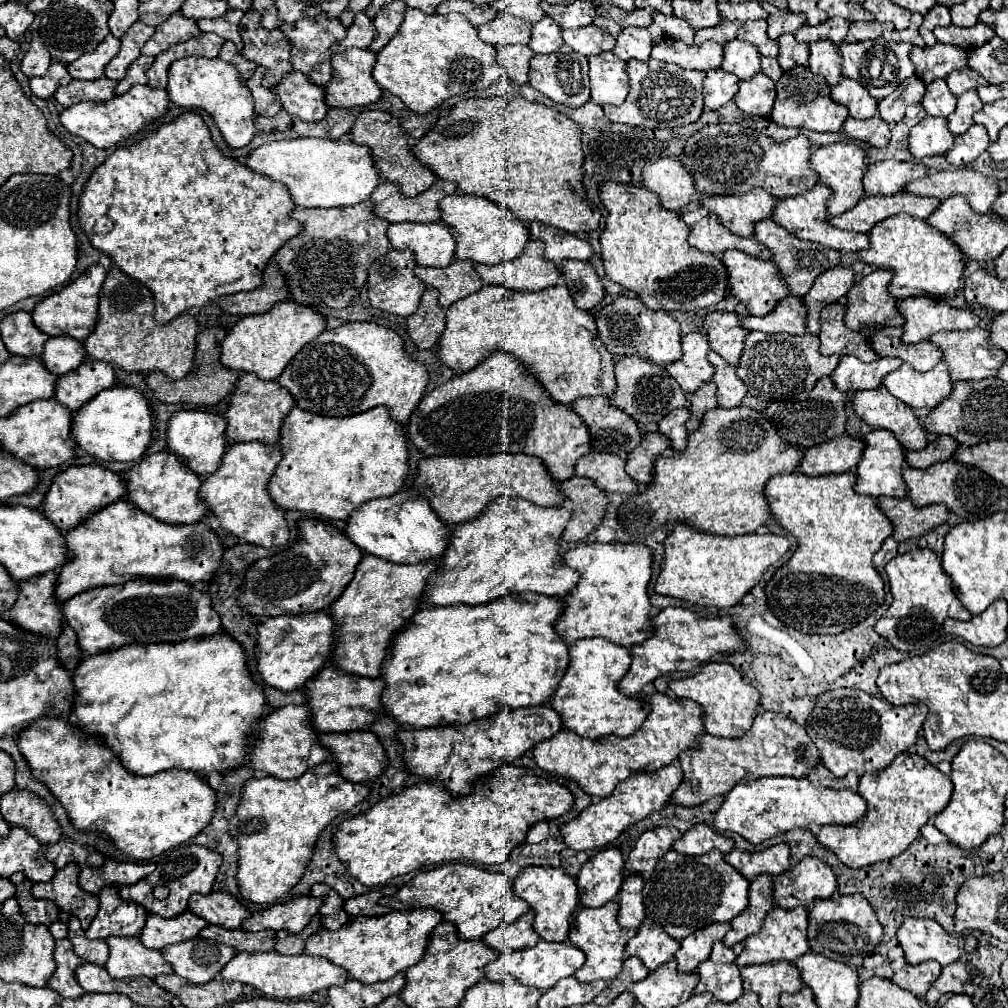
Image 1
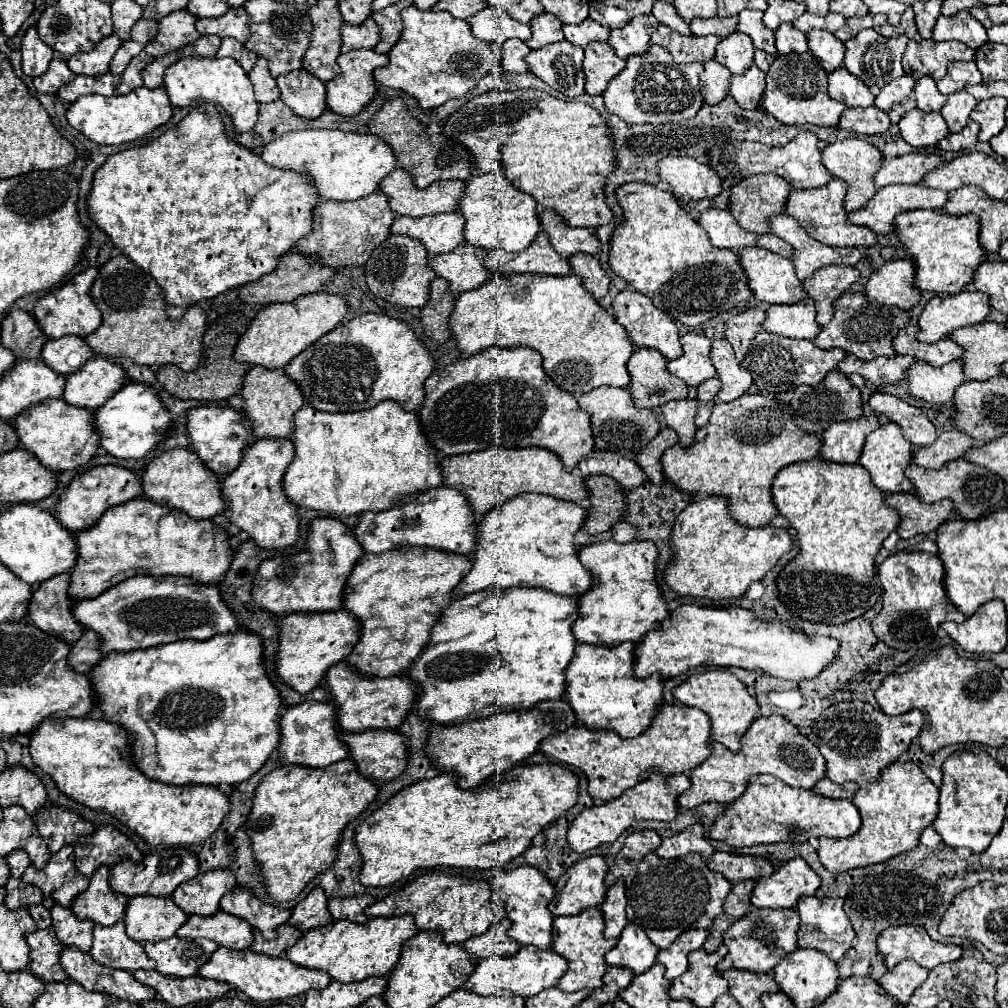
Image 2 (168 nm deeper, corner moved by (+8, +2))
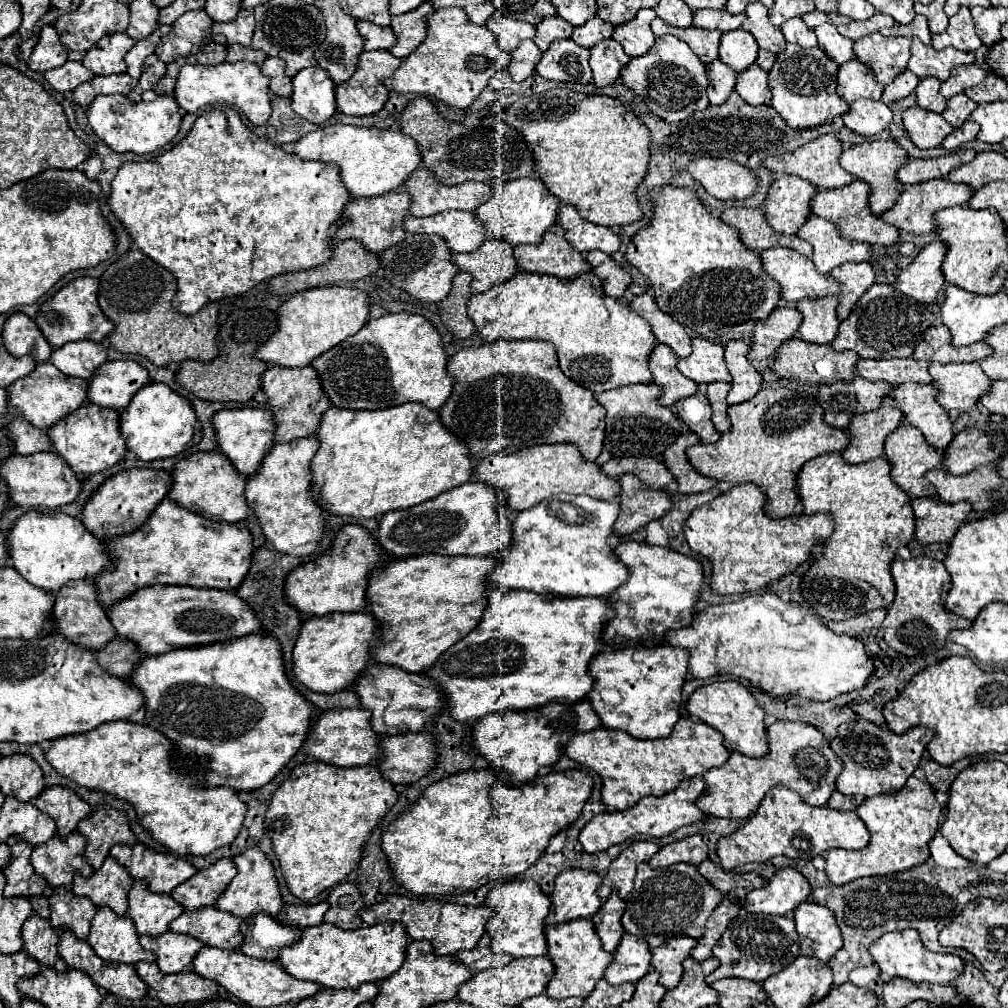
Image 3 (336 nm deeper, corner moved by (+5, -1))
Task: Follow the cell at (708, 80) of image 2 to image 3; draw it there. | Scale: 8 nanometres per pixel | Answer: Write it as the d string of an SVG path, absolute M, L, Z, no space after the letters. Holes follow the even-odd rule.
M715 59L713 63L707 65L707 75L709 75L709 89L707 89L709 101L713 105L723 105L727 97L733 93L737 73L729 65Z

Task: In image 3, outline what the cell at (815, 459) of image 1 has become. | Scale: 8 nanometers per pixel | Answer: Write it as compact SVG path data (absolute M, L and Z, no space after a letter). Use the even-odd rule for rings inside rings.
M879 407L855 415L847 427L849 445L841 451L843 459L847 463L863 463L883 457L883 441L901 425L901 417L901 411L895 407Z

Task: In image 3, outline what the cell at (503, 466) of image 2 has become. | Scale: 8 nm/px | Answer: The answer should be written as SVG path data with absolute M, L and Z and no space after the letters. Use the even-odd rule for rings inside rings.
M571 443L535 445L535 447L519 449L515 453L489 455L475 465L473 477L477 477L477 481L485 485L495 487L497 491L503 491L505 505L511 511L523 511L539 503L541 499L557 493L587 495L601 501L615 501L619 493L619 483L611 477L605 477L599 471L599 465L583 461L583 457L579 455L579 449Z

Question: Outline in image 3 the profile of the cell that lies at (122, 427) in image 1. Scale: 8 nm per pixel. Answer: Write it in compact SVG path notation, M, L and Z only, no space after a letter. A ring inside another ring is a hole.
M147 383L133 395L129 405L119 415L121 435L127 441L127 449L141 461L175 457L187 447L193 447L193 437L197 431L197 415L191 403L179 397L163 383Z

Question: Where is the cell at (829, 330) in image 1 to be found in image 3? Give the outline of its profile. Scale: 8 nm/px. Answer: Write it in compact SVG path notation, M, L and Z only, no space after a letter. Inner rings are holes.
M875 285L869 287L861 299L855 303L851 315L841 321L835 341L831 347L835 351L855 351L863 359L891 359L891 357L911 357L911 351L919 339L923 339L923 331L931 327L935 315L929 311L927 305L907 299L899 295L895 289L893 293L883 299L879 305L875 303Z

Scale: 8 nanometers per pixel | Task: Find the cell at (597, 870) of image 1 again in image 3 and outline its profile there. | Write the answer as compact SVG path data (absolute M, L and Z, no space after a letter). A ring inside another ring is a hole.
M571 869L557 875L547 923L565 923L579 917L593 917L603 903L597 895L599 885L601 877L587 869Z

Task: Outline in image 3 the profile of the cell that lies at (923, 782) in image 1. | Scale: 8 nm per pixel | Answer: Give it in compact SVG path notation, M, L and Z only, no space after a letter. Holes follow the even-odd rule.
M911 775L901 791L867 797L857 807L857 815L865 821L871 833L871 841L861 851L831 849L825 855L827 859L825 871L833 885L845 885L857 877L905 871L909 867L923 863L929 857L927 843L939 829L941 805L935 799L935 789L927 781L921 781L915 775Z

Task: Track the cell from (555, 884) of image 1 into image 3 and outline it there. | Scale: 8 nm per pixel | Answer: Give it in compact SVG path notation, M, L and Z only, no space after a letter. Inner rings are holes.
M533 879L525 881L505 881L499 887L491 889L485 905L493 907L496 915L487 923L487 933L491 935L491 949L507 953L511 957L535 957L547 955L547 937L545 937L545 917L549 915L551 901L541 891L539 883Z

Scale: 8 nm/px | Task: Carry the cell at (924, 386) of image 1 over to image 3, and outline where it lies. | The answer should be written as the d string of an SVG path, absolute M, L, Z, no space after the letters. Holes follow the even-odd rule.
M929 363L929 373L933 377L933 387L937 389L937 403L941 407L945 407L947 411L969 411L977 405L979 395L983 395L987 391L987 387L991 385L991 379L987 379L987 375L981 371L979 363Z

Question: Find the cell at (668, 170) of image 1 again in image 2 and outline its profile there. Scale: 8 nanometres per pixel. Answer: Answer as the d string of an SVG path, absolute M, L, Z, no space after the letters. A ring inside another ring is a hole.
M668 156L660 160L660 178L670 184L678 198L690 196L692 200L714 198L722 192L720 176L708 166L688 156Z

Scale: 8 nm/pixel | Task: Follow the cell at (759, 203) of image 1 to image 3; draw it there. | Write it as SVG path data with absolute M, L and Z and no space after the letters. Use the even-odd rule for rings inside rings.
M781 175L773 179L761 211L773 231L781 235L793 235L809 217L809 197L815 193L811 183L793 177Z

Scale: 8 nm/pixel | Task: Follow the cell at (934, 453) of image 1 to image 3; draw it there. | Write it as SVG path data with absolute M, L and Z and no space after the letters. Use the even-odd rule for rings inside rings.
M963 429L955 435L949 447L943 451L943 467L951 475L963 475L979 465L995 463L1007 447L1007 439L1001 435L987 435L979 429Z

